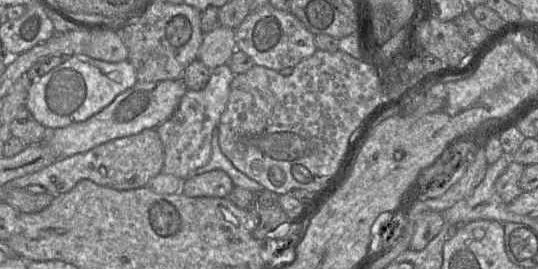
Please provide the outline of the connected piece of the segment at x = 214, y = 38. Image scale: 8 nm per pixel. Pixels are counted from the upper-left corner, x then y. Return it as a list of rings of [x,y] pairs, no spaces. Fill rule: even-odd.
[[[217,25],[204,34],[197,59],[213,70],[227,64],[235,50],[235,29]]]

